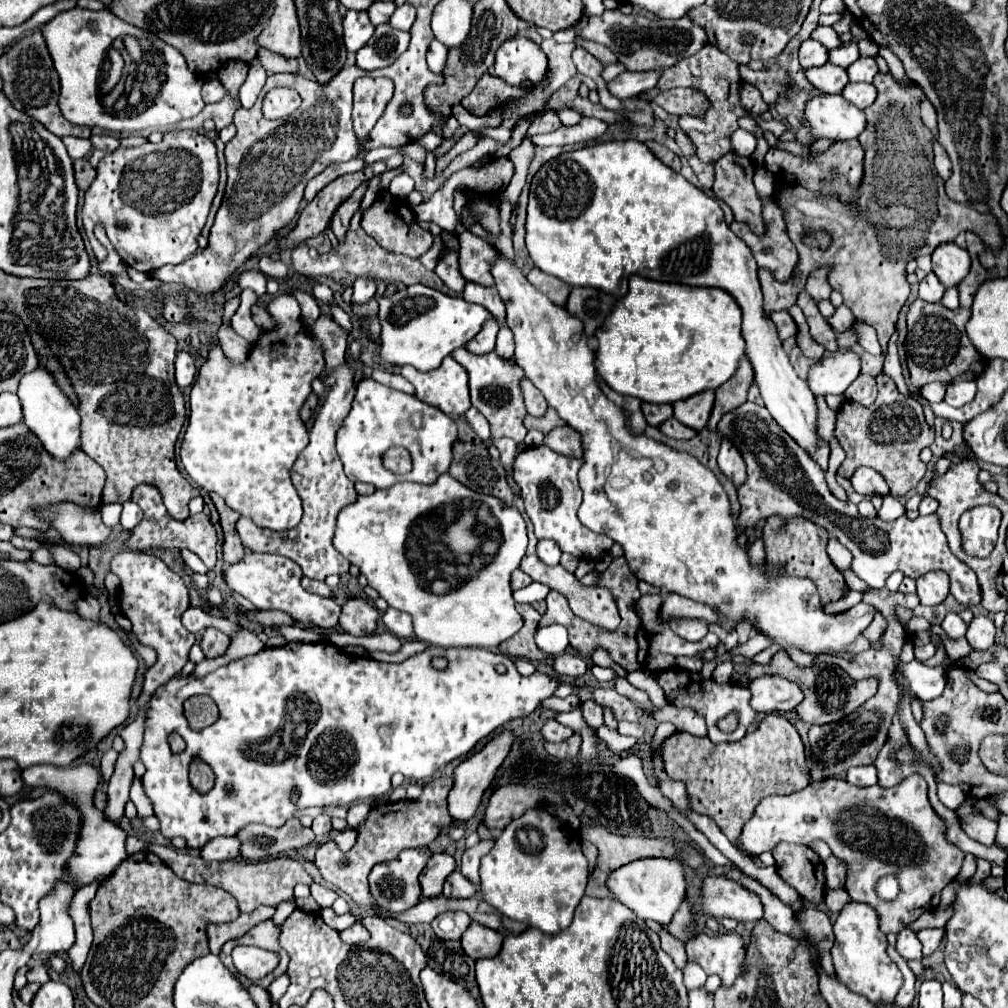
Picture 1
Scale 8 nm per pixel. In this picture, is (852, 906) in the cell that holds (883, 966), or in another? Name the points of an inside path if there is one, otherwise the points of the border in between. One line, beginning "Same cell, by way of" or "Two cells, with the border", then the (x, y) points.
Same cell, by way of (885, 970), (877, 980), (867, 942)

